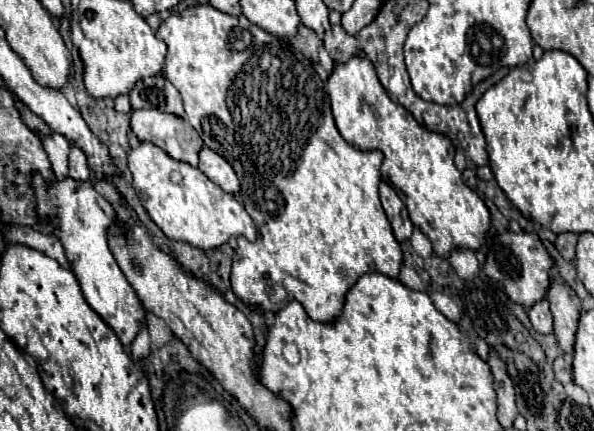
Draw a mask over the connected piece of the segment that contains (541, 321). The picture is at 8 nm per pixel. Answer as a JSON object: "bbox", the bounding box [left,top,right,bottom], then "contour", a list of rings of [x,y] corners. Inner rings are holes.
{"bbox":[527,300,553,334],"contour":[[[547,300],[537,302],[537,304],[531,306],[527,312],[529,312],[529,320],[531,320],[533,328],[535,328],[539,334],[551,334],[551,332],[553,332],[553,316],[551,316],[549,302],[547,302]]]}

